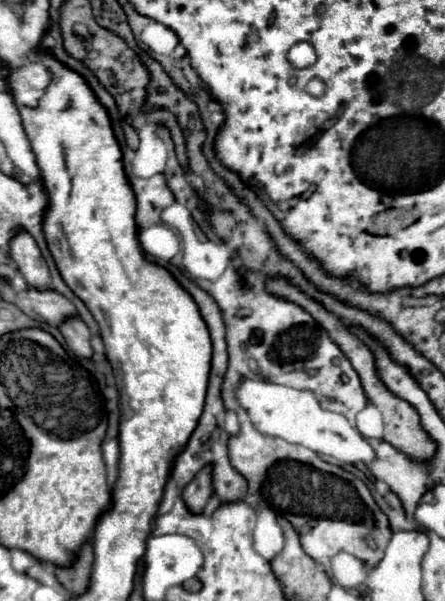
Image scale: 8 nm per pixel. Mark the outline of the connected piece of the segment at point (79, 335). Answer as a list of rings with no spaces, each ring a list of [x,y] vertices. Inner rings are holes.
[[[83,319],[67,321],[67,325],[61,325],[59,329],[65,337],[67,347],[73,351],[75,357],[79,357],[79,359],[91,359],[93,357],[93,349],[91,349],[91,343],[89,343],[91,333],[89,333],[87,325],[83,323]]]

